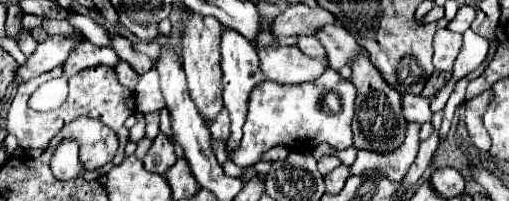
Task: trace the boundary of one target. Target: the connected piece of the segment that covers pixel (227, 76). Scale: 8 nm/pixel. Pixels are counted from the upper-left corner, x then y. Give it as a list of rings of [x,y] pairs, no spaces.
[[[227,28],[223,30],[223,36],[221,36],[221,70],[223,70],[223,86],[225,86],[223,102],[225,102],[225,108],[229,110],[229,116],[231,116],[231,134],[227,140],[227,154],[233,154],[241,144],[243,124],[247,118],[249,94],[257,86],[261,86],[267,78],[263,76],[263,72],[259,68],[259,56],[257,56],[253,44],[247,42],[247,38],[243,38],[241,34],[235,34],[233,30],[227,30]]]

